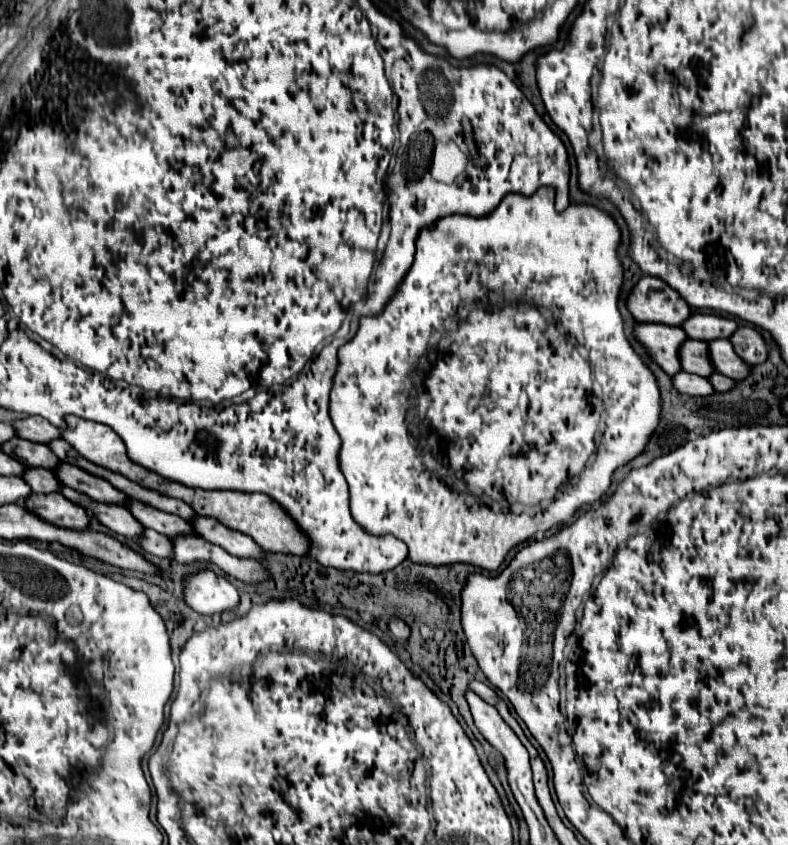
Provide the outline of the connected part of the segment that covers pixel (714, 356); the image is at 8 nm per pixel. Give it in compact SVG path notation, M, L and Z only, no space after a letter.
M714 339L708 343L710 361L714 363L714 371L738 381L748 375L748 365L734 353L732 343L728 339Z

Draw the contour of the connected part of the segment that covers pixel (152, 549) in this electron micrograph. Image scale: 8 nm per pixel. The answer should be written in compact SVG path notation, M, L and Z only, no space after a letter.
M146 529L146 535L142 539L134 539L136 545L140 545L146 553L152 553L156 557L172 557L172 543L166 535L160 535L152 529Z

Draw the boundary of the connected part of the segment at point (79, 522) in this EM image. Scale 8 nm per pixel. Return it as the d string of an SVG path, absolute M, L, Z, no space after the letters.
M32 493L30 499L24 499L24 505L26 509L34 511L34 515L44 519L46 523L54 523L56 527L82 531L88 525L86 511L82 511L82 507L64 499L60 493L54 495Z

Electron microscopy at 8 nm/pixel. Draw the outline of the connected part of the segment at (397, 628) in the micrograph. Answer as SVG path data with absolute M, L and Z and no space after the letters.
M392 617L392 619L388 621L388 629L390 629L392 635L396 635L398 641L408 639L408 635L410 635L410 627L406 625L406 621L402 621L402 619L398 619L398 617Z

